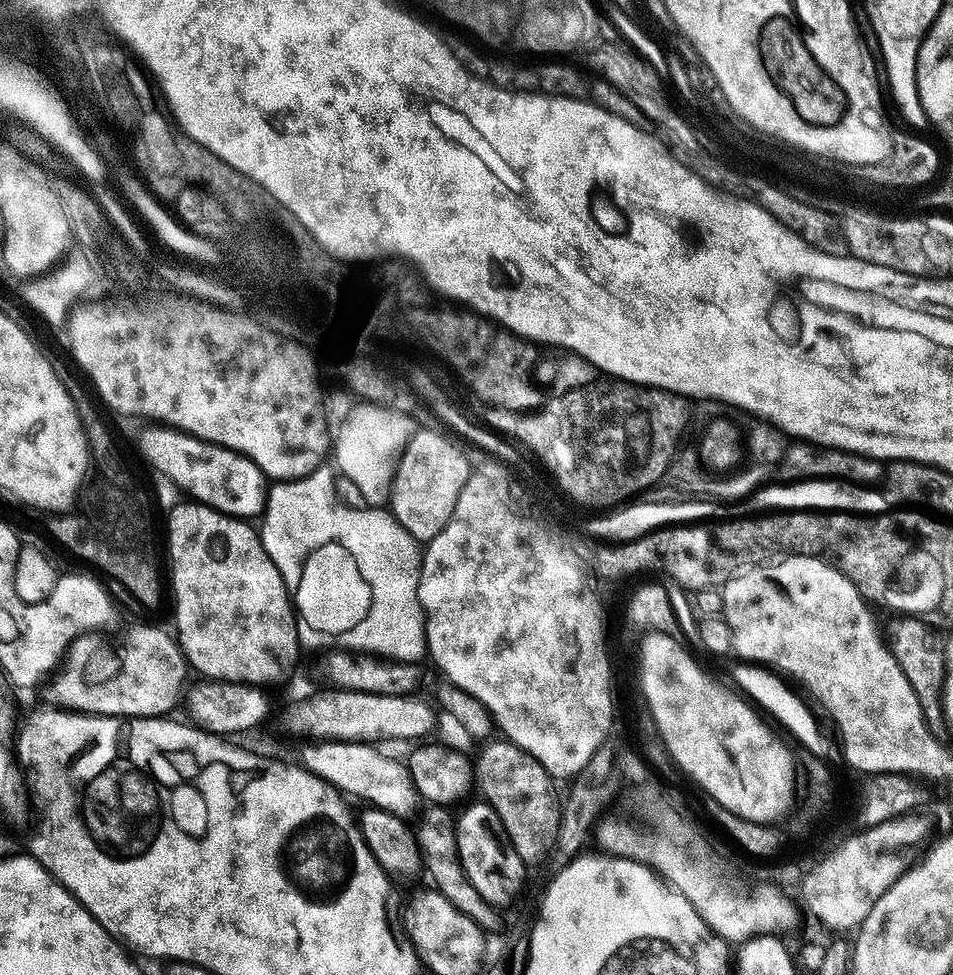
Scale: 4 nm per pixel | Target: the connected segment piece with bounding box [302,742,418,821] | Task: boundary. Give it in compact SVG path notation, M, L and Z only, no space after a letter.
M312 742L307 747L302 764L315 776L321 776L349 797L357 796L360 800L368 800L364 802L373 808L394 814L399 820L413 819L418 793L403 759L391 760L378 749L371 748L368 742Z

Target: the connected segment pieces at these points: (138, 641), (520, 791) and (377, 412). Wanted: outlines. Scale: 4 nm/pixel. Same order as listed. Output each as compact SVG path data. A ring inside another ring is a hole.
M148 624L134 625L132 640L112 641L98 635L102 634L81 634L69 644L62 667L51 677L49 705L71 713L125 718L171 713L168 711L176 704L172 684L185 687L186 661L177 641Z
M500 739L487 743L480 752L480 757L474 760L474 778L478 783L478 788L484 791L483 799L498 814L506 834L510 838L510 846L522 858L525 866L540 864L547 856L553 855L556 847L556 840L559 838L562 804L556 801L556 796L552 793L554 778L544 769L533 756L526 754L526 750L519 748L517 744L509 742L507 739Z
M360 402L348 412L348 417L334 432L334 456L339 475L350 478L363 495L368 506L384 506L389 503L392 484L396 481L396 469L412 441L414 427L404 412L383 408L380 402Z

